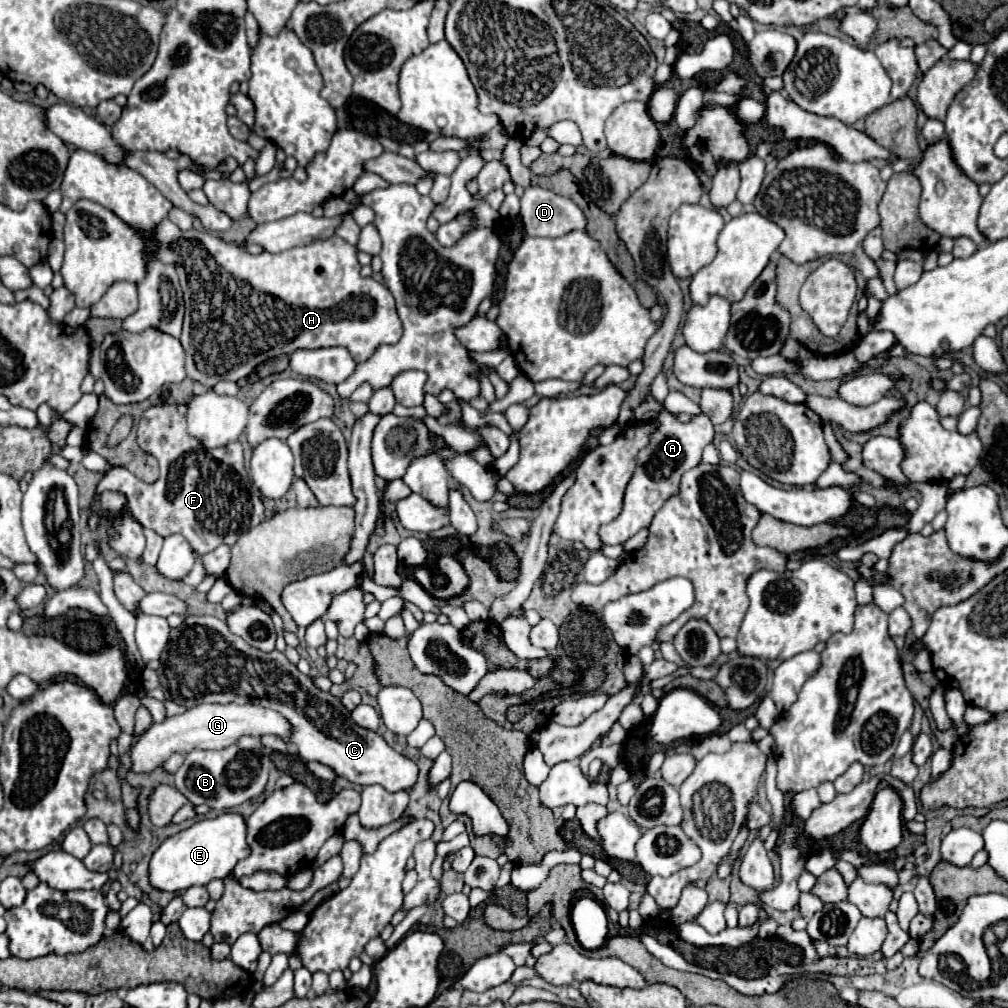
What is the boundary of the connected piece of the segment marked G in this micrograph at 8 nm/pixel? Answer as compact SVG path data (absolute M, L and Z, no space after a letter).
M198 704L186 710L180 716L172 716L162 724L152 724L152 728L142 736L142 740L130 750L136 772L152 772L156 766L164 764L176 752L190 752L194 748L202 750L220 750L234 744L242 736L264 736L276 734L288 742L290 724L284 716L270 708L262 708L256 704Z

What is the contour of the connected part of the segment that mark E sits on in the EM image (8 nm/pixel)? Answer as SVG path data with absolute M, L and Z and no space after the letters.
M222 814L212 820L196 822L194 826L166 838L150 858L148 878L156 890L182 892L190 886L206 886L210 880L226 878L236 862L248 854L250 848L246 844L244 818L240 814Z

